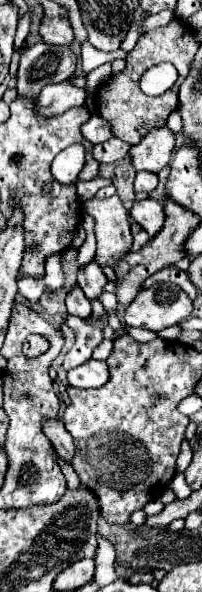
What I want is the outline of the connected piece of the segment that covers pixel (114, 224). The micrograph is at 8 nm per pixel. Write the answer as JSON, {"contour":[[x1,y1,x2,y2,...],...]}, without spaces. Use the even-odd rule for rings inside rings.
{"contour":[[111,196,99,200,87,200,83,204,85,212,95,218,95,234,97,234,97,262,101,266,117,262,131,248,131,230,129,230,129,212,123,208,119,196]]}

